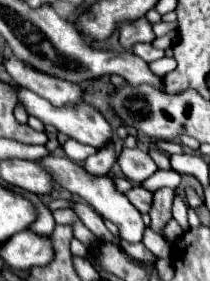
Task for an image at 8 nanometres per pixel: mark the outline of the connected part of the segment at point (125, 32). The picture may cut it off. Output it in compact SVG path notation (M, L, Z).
M138 18L134 22L122 22L118 32L120 32L120 44L126 50L130 50L132 44L136 44L136 42L152 42L154 40L152 24L146 18Z

